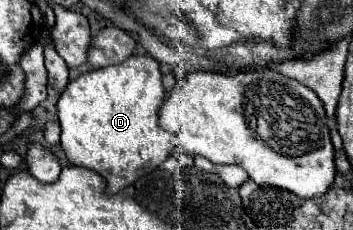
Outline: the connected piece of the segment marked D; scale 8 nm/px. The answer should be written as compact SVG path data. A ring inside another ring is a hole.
M132 55L120 65L92 69L70 81L58 99L58 119L62 127L60 145L72 165L92 169L108 181L108 193L118 193L130 187L138 177L158 169L158 165L180 145L174 133L160 127L160 107L168 99L168 89L162 83L160 65L150 55Z

